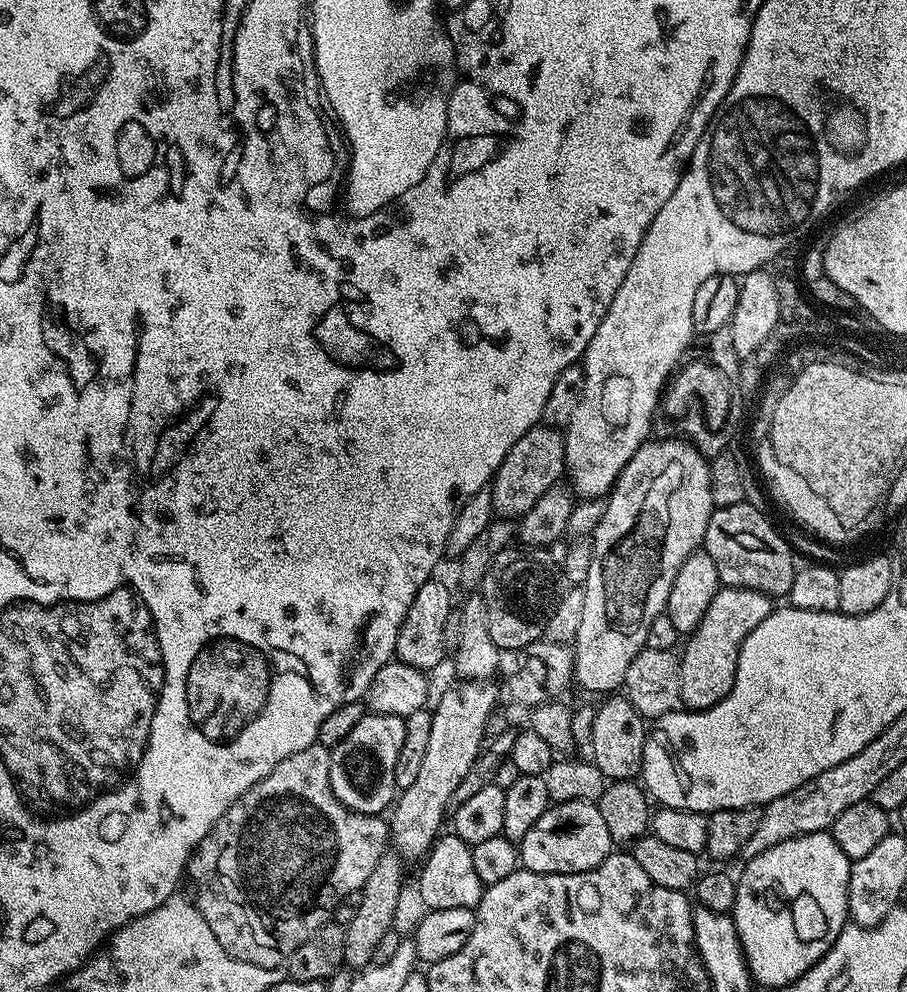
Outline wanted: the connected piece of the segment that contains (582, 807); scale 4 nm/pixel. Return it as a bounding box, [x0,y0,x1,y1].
[519,800,614,874]

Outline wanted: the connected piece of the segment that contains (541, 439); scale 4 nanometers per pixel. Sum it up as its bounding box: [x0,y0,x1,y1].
[488,424,566,520]

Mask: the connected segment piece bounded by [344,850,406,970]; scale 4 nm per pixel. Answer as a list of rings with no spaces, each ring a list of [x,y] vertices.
[[[386,850],[374,870],[370,870],[370,878],[360,887],[358,910],[350,923],[344,925],[346,948],[344,963],[352,970],[367,968],[374,961],[374,950],[378,948],[378,938],[382,934],[393,931],[396,920],[396,907],[400,904],[400,883],[404,880],[405,863],[395,851]]]

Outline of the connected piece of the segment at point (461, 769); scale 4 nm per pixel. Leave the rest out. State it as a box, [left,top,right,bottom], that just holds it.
[390,680,496,862]

